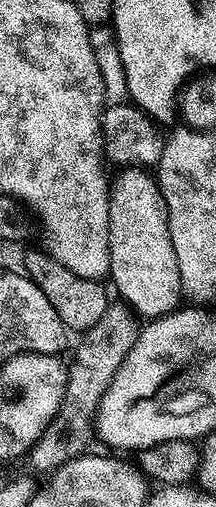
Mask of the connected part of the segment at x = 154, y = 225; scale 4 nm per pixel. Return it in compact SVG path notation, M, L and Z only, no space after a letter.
M127 165L122 168L119 176L114 176L110 184L111 200L109 201L109 257L111 258L110 282L115 282L115 287L119 290L118 298L126 303L136 315L144 320L150 321L159 318L161 315L168 315L176 310L184 298L183 286L181 285L181 273L177 269L177 253L173 253L173 237L169 237L169 221L167 220L167 206L163 200L163 194L159 188L156 176L150 170L136 165Z

